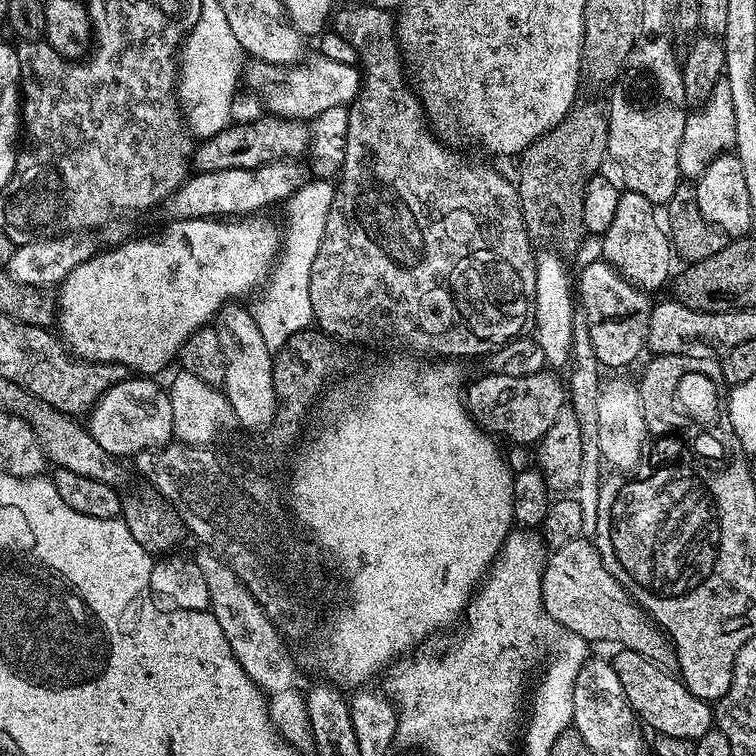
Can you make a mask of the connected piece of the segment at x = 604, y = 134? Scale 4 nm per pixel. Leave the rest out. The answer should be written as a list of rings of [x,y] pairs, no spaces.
[[[588,100],[583,102],[577,102],[573,104],[572,109],[566,114],[566,118],[562,118],[562,122],[558,122],[558,126],[554,126],[554,130],[550,130],[542,138],[538,138],[535,142],[527,148],[525,152],[521,152],[518,157],[518,163],[520,163],[520,180],[518,179],[518,191],[520,194],[520,205],[522,206],[522,218],[524,219],[524,225],[528,231],[528,235],[532,237],[533,241],[540,242],[545,240],[545,245],[551,246],[553,249],[559,250],[561,253],[569,254],[576,247],[579,246],[583,238],[586,238],[584,230],[584,223],[582,222],[582,198],[584,197],[584,191],[586,186],[590,182],[590,178],[597,175],[601,171],[600,168],[606,164],[606,157],[608,156],[608,113],[605,105],[595,104],[594,101]]]

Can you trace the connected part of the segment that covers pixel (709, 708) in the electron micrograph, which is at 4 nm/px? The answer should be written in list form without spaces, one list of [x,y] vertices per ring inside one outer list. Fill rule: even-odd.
[[[620,650],[616,657],[611,657],[612,669],[622,682],[622,690],[630,702],[632,711],[645,725],[652,727],[653,733],[670,734],[670,738],[698,741],[713,731],[714,708],[709,701],[690,694],[684,681],[672,676],[661,665],[654,664],[640,652]]]

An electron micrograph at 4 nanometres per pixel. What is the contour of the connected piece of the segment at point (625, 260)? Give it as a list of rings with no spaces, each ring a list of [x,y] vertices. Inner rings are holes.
[[[621,191],[618,198],[618,210],[614,213],[614,222],[610,222],[610,230],[602,234],[604,240],[603,259],[607,260],[620,275],[635,284],[637,288],[652,294],[668,280],[672,272],[674,249],[668,239],[665,225],[656,221],[654,206],[642,194]]]

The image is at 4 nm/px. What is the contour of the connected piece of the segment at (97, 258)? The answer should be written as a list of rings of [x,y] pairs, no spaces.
[[[253,214],[253,215],[241,215],[239,218],[211,218],[211,219],[181,219],[176,218],[173,219],[173,224],[168,224],[165,226],[164,229],[161,230],[160,233],[157,234],[157,236],[140,236],[137,238],[137,240],[128,240],[125,242],[125,244],[120,244],[117,246],[117,248],[112,249],[110,252],[106,253],[105,256],[102,256],[102,254],[95,255],[89,260],[86,260],[82,262],[81,265],[79,265],[76,269],[71,270],[70,274],[65,277],[63,280],[63,283],[59,285],[58,288],[58,332],[59,335],[62,337],[65,345],[75,355],[79,356],[82,360],[97,360],[97,362],[114,362],[115,364],[121,364],[122,366],[126,366],[129,370],[129,373],[132,374],[139,374],[141,377],[144,378],[156,378],[159,377],[159,372],[163,370],[164,367],[167,366],[168,363],[175,361],[177,357],[180,355],[180,351],[182,350],[182,346],[186,342],[188,338],[195,332],[197,332],[198,329],[205,327],[227,305],[229,302],[236,302],[239,300],[236,300],[239,298],[239,296],[244,296],[247,294],[247,292],[252,292],[255,290],[256,287],[263,285],[265,281],[269,279],[270,273],[273,269],[273,265],[276,264],[278,259],[278,253],[280,252],[282,248],[282,232],[276,229],[276,224],[272,220],[267,220],[266,215],[264,214]]]

